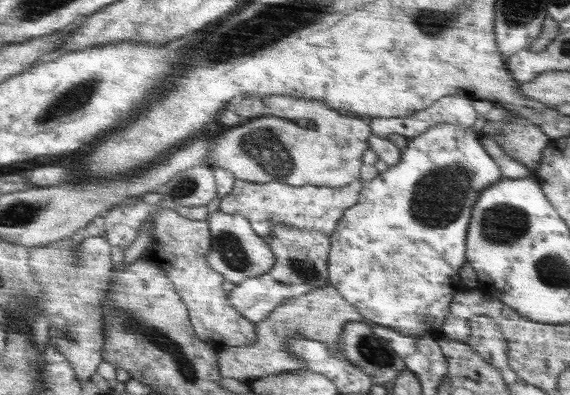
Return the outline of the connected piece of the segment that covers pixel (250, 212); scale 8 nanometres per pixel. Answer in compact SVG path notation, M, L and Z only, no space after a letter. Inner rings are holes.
M237 179L230 191L222 199L217 199L213 209L223 214L244 216L252 225L253 232L268 240L276 223L286 223L299 230L314 230L323 234L333 235L337 224L341 221L343 213L358 203L364 182L354 180L346 186L332 188L329 186L294 186L285 181L272 181L266 183L252 183Z

